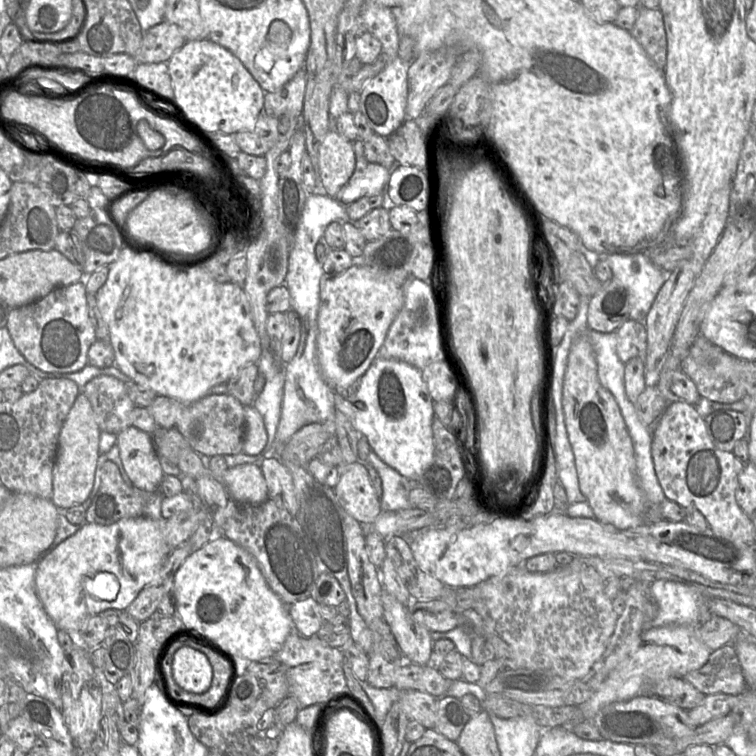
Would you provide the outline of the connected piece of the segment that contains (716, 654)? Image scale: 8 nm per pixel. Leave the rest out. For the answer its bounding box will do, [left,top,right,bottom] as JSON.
[684,644,747,695]

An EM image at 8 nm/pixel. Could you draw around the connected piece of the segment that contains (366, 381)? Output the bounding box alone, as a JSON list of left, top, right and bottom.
[334,357,435,481]

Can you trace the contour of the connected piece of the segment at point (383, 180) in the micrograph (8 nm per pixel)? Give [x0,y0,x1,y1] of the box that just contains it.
[336,140,390,206]

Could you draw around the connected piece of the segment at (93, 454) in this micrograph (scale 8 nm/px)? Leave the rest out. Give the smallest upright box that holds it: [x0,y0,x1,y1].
[52,391,101,510]

